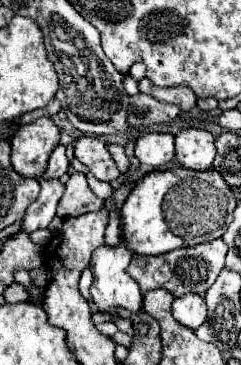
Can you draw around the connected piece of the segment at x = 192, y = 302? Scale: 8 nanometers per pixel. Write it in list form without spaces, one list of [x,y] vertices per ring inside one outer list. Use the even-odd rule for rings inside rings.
[[[199,294],[173,300],[173,316],[179,324],[197,330],[207,320],[207,304]]]

